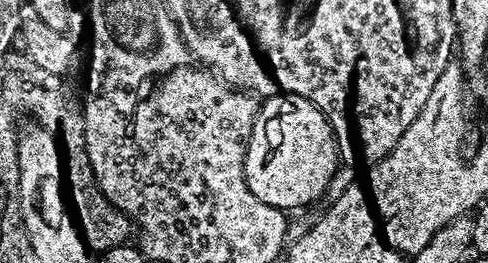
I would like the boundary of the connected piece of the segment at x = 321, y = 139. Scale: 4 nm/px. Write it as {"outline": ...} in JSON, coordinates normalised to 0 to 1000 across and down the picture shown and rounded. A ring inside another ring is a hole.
{"outline":[[[586,354],[549,357],[523,426],[523,471],[514,479],[514,513],[506,536],[506,578],[498,616],[498,669],[518,734],[551,779],[574,795],[621,787],[662,741],[662,722],[678,696],[686,665],[686,631],[697,631],[695,567],[686,555],[686,510],[668,437],[641,403],[631,376],[615,361]]]}

